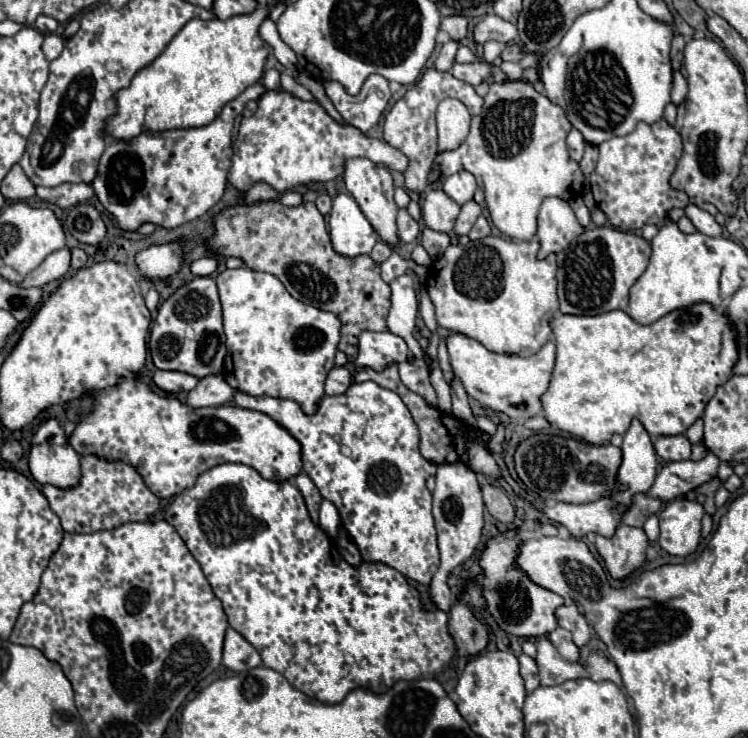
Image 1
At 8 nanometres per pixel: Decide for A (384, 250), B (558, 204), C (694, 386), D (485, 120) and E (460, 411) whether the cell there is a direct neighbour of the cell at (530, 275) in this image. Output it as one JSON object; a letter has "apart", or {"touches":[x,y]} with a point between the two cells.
{"A":"apart","B":{"touches":[538,250]},"C":{"touches":[551,325]},"D":{"touches":[516,239]},"E":"apart"}

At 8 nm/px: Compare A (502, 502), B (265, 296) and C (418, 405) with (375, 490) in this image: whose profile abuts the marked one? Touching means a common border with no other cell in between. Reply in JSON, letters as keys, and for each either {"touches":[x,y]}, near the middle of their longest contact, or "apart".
{"A":"apart","B":{"touches":[283,398]},"C":{"touches":[408,413]}}

